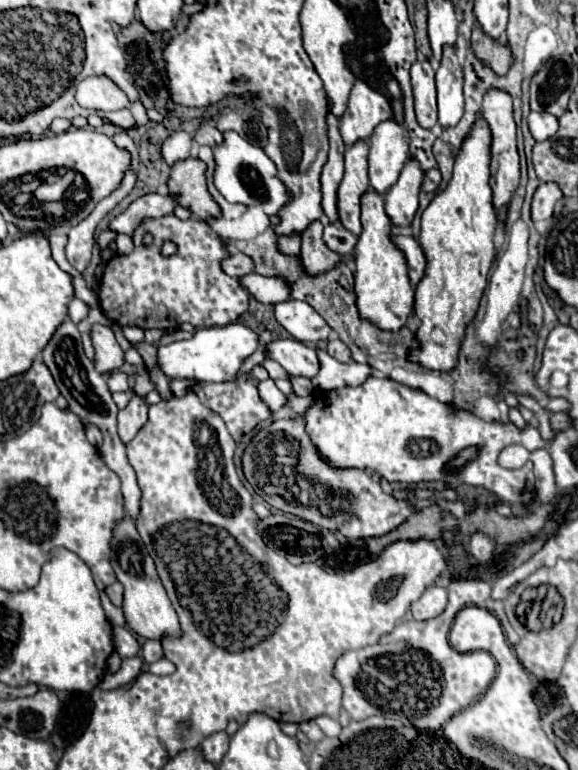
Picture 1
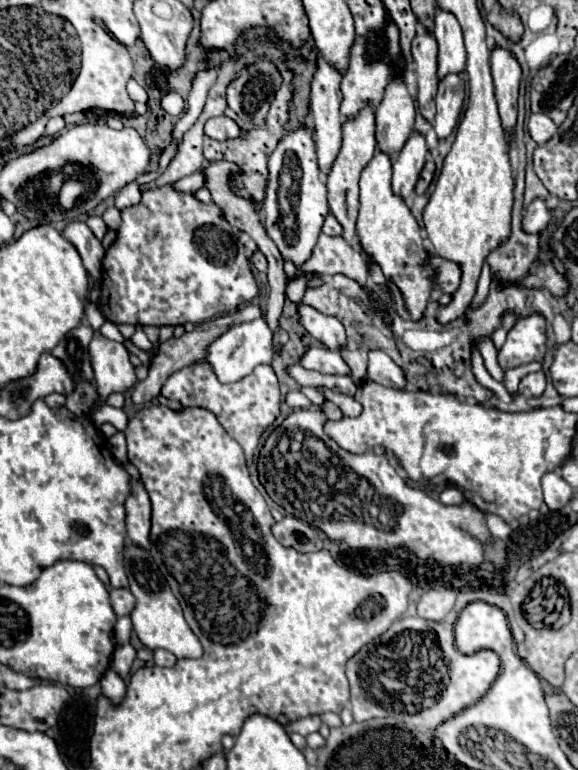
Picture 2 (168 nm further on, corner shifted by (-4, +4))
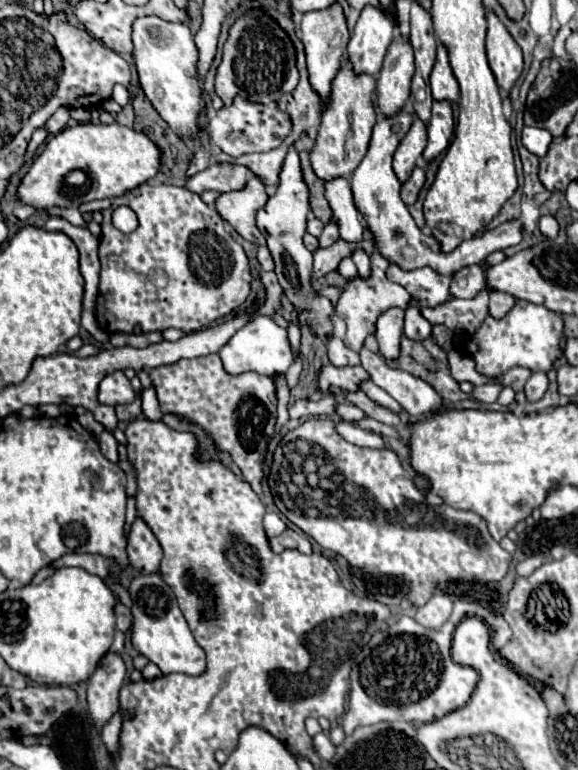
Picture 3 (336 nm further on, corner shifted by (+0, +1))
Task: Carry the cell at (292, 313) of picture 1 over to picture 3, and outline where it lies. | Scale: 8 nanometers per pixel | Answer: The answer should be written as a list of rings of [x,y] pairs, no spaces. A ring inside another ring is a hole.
[[[330,337],[326,341],[326,345],[328,345],[328,357],[330,357],[332,365],[336,365],[336,367],[354,367],[354,365],[360,365],[358,353],[354,353],[352,349],[348,349],[342,343],[342,339]]]

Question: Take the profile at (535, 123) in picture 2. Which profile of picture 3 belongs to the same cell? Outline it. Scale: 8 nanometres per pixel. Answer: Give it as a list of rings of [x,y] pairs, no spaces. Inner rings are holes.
[[[524,127],[522,129],[522,145],[536,157],[544,157],[548,153],[550,141],[552,141],[552,135],[540,127]]]

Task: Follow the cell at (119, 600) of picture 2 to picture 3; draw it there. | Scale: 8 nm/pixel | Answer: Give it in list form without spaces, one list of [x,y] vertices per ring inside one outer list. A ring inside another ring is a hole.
[[[118,603],[116,605],[116,629],[126,633],[130,627],[132,627],[132,613],[130,613],[130,609],[126,605]]]

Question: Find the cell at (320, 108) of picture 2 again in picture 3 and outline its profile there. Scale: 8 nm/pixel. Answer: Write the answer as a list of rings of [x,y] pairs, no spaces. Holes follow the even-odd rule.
[[[334,3],[332,7],[324,9],[324,11],[304,13],[302,21],[300,21],[300,31],[302,31],[302,41],[304,41],[304,47],[306,47],[310,83],[314,87],[314,91],[318,91],[322,101],[328,101],[330,83],[332,83],[334,75],[338,73],[338,69],[342,65],[342,57],[346,53],[346,45],[348,45],[348,39],[350,39],[340,3]]]

